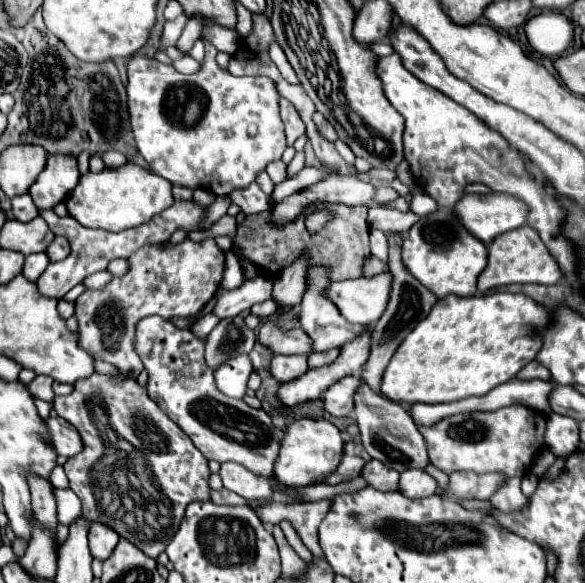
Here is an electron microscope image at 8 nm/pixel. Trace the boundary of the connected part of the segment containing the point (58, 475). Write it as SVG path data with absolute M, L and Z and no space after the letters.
M61 466L55 468L55 470L51 470L49 476L51 476L49 482L51 482L53 488L67 488L69 486L69 480L67 480L67 476L65 476L65 472L63 472Z

